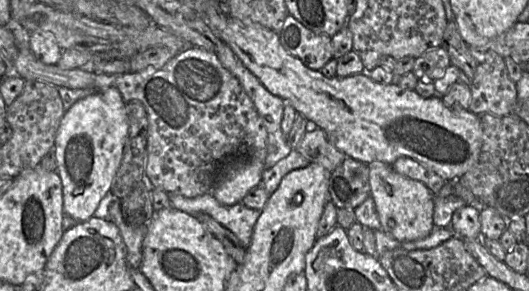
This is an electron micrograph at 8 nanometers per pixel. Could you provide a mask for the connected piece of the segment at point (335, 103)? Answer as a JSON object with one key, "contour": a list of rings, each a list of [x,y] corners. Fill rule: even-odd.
{"contour":[[[229,17],[227,26],[218,33],[218,38],[232,49],[242,64],[271,94],[291,104],[307,121],[314,122],[326,133],[331,144],[347,157],[366,164],[381,161],[390,165],[400,157],[408,157],[448,181],[458,180],[478,159],[483,143],[480,117],[470,110],[450,110],[443,103],[442,96],[424,98],[414,90],[402,89],[397,84],[375,82],[367,73],[326,78],[320,70],[311,70],[300,59],[288,54],[277,32],[257,23]]]}

